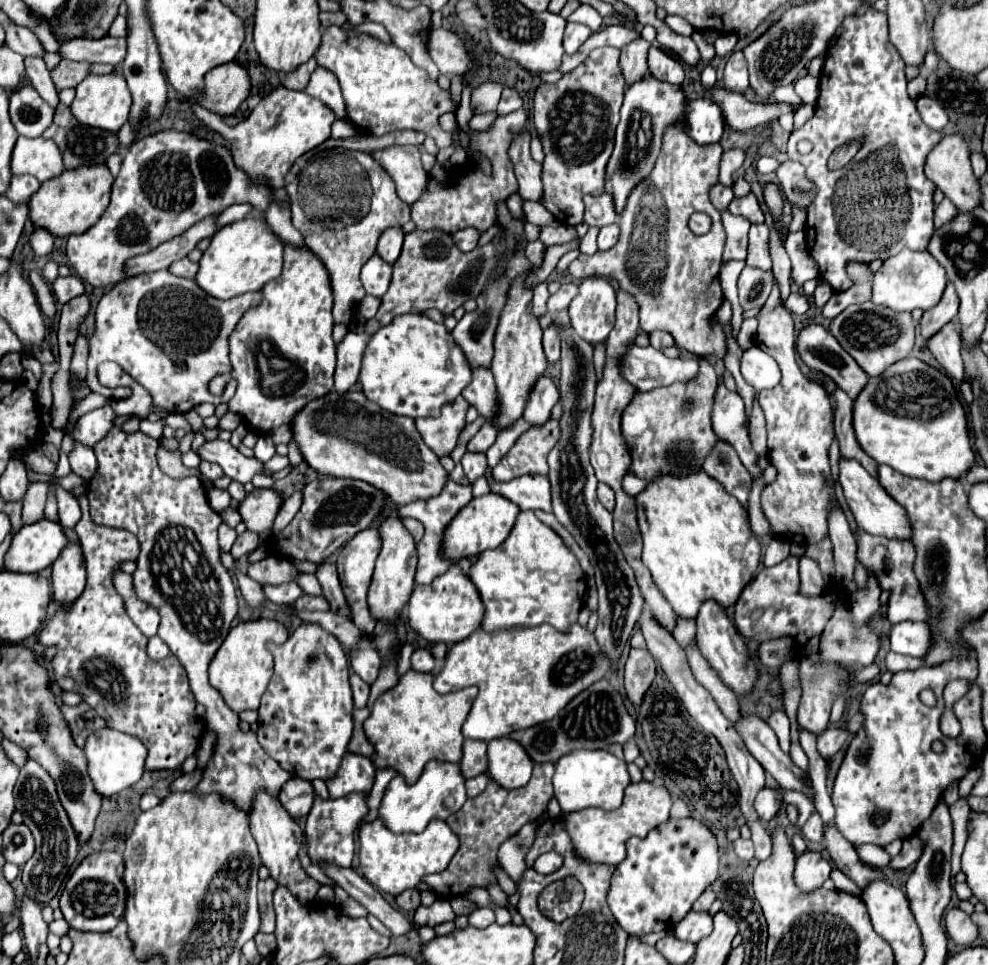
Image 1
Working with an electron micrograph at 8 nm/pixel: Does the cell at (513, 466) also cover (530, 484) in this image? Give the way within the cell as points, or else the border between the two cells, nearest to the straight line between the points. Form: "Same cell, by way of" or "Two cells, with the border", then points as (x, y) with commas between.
Two cells, with the border (492, 468), (494, 480), (502, 482), (512, 481), (517, 477), (522, 477), (528, 474), (548, 475)

